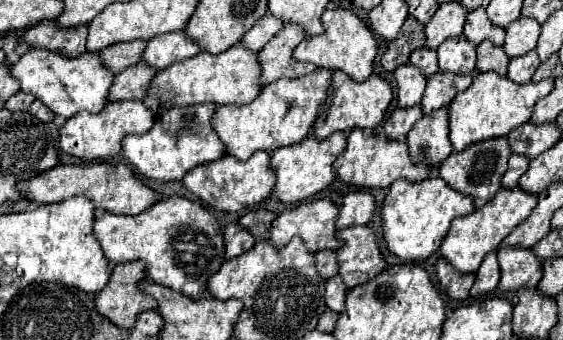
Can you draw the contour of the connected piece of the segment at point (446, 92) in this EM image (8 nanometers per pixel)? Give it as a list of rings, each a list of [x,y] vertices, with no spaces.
[[[476,71],[470,75],[454,75],[454,73],[434,73],[434,77],[428,77],[426,81],[426,93],[422,95],[422,113],[434,113],[436,109],[448,107],[456,93],[470,87]]]

